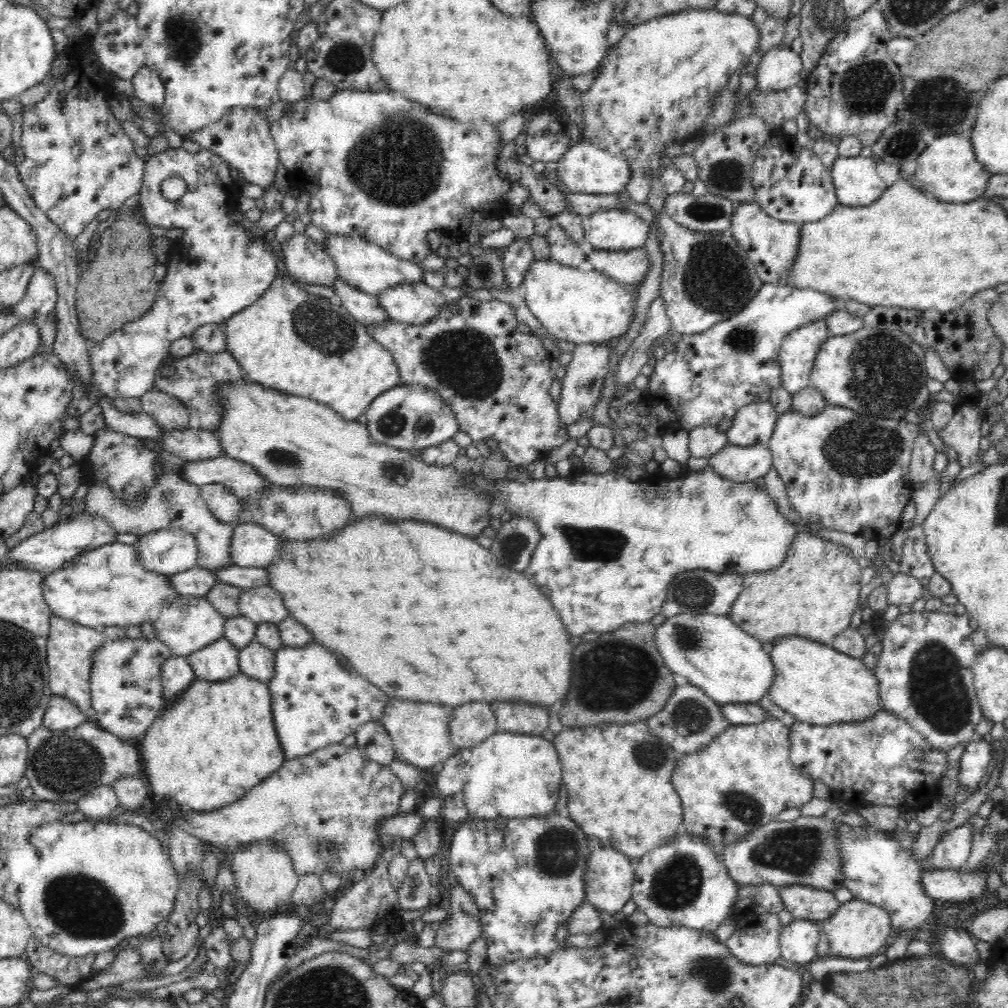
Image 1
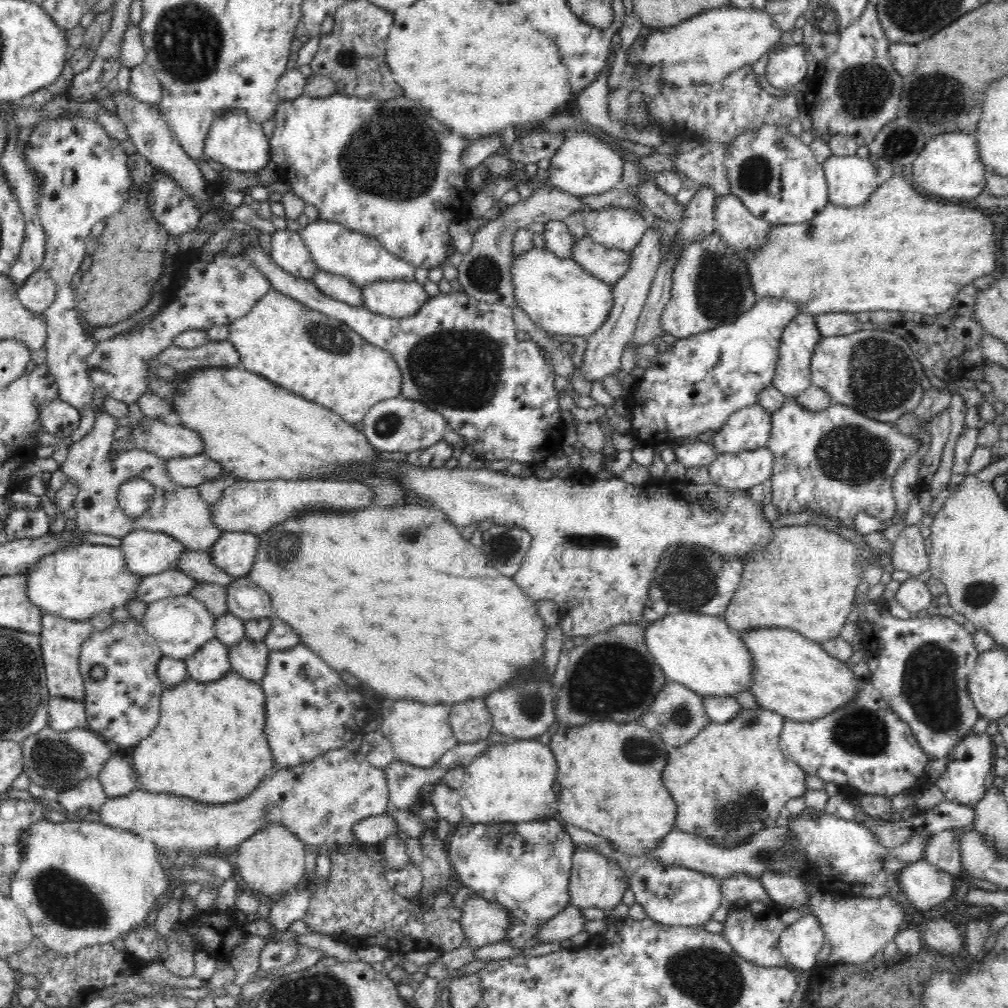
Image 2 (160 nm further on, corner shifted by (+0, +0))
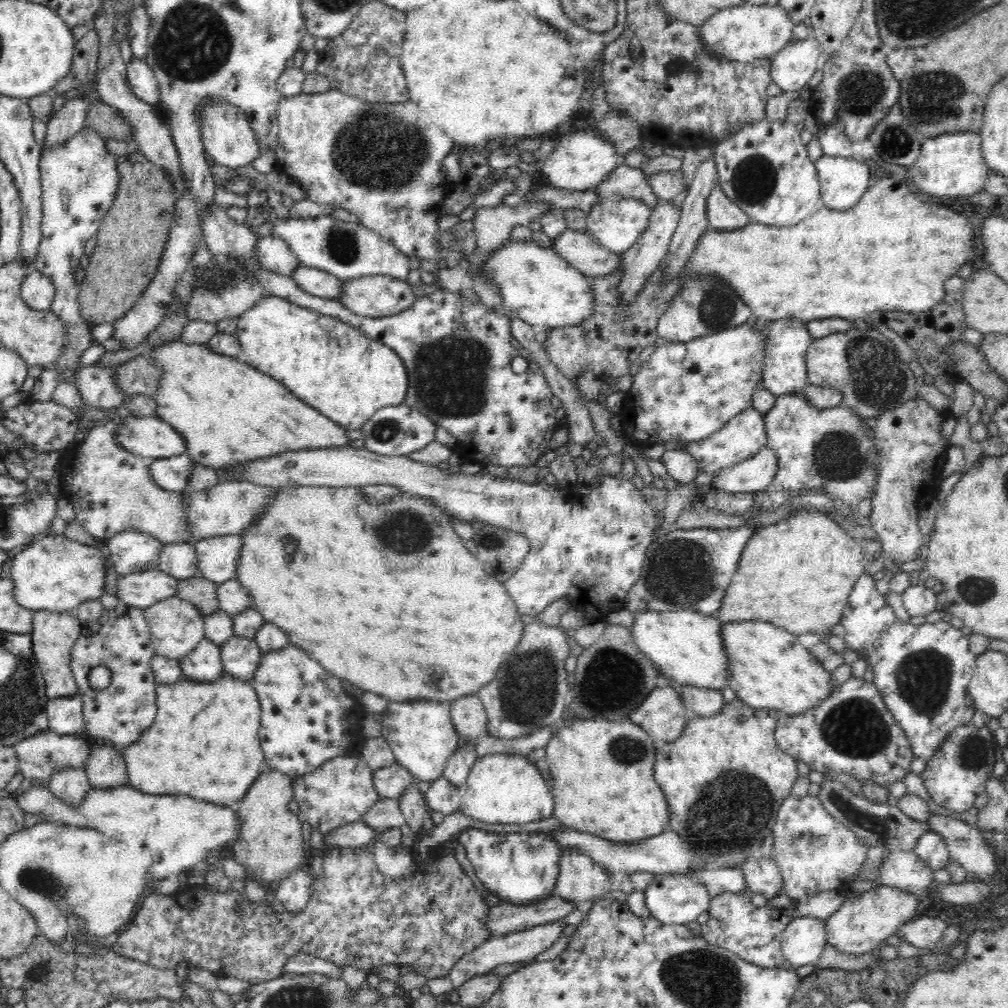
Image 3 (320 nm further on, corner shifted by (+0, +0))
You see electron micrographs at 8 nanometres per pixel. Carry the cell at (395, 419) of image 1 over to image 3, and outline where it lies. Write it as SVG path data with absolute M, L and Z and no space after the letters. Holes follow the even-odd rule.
M402 403L398 406L384 406L376 410L376 414L359 429L362 432L366 449L383 455L408 455L412 451L423 449L434 441L436 428L435 422L432 422L426 414Z

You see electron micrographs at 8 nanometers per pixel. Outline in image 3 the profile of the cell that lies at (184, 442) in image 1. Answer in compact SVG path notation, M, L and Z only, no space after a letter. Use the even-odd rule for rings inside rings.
M156 416L119 419L115 441L149 461L176 456L187 449L183 436Z

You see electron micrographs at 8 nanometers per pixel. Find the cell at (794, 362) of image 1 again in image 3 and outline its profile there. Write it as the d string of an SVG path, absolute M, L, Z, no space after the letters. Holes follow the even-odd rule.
M795 318L769 321L762 328L765 334L766 356L764 356L762 386L772 394L785 395L800 392L807 384L807 351L814 338L804 322Z

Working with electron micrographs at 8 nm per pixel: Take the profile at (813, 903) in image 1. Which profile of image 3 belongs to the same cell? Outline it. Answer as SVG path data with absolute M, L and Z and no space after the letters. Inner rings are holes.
M752 857L742 864L747 890L764 895L768 900L781 894L783 878L778 865L770 858Z

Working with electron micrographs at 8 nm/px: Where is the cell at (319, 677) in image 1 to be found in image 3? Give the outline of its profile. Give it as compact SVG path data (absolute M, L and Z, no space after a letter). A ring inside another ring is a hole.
M289 644L264 653L249 681L262 707L259 731L264 750L262 773L304 776L328 760L349 754L350 746L361 740L363 706L360 706L360 722L342 722L346 712L354 710L353 695L344 690L341 678L328 672L309 651Z

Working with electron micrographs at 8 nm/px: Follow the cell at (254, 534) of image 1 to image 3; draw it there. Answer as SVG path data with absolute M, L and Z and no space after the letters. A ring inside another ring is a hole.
M218 535L194 544L196 566L201 576L214 583L235 578L242 541L240 535Z

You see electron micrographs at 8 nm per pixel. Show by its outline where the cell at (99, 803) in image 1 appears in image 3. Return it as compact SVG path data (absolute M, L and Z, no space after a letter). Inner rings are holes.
M80 768L56 770L45 785L55 797L70 805L79 805L87 797L87 792L92 790L85 770Z

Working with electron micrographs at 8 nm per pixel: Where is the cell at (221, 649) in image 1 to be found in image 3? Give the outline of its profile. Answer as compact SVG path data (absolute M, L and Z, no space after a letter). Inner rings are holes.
M204 639L192 652L177 659L184 678L193 681L213 681L223 672L221 645Z

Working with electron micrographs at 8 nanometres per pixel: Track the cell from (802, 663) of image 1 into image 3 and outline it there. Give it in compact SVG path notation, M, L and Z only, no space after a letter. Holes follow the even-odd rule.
M744 621L723 623L721 626L723 647L727 651L729 675L727 686L736 693L737 699L748 707L756 709L776 709L781 715L802 714L824 703L836 690L830 683L830 675L817 658L799 643L798 636L771 622Z

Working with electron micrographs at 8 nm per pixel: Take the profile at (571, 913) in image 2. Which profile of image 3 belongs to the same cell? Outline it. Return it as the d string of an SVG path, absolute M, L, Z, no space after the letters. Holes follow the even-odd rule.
M554 920L554 922L548 922L542 924L542 926L532 927L520 932L495 937L491 936L486 942L482 942L480 946L477 946L472 952L464 954L464 956L456 962L453 971L453 986L456 994L458 994L458 988L462 986L464 982L481 975L486 975L494 970L496 966L500 966L500 964L514 964L514 962L534 959L540 952L548 950L548 948L556 942L561 936L564 927L561 920Z

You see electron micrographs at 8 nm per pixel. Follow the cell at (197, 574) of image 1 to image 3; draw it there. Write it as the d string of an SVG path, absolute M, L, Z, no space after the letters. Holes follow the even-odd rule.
M158 569L122 575L116 584L116 597L122 607L145 609L155 602L175 596L179 579Z

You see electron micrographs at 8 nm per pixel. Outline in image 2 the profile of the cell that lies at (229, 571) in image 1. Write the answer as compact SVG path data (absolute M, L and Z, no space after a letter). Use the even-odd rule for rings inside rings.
M184 551L177 569L190 578L194 578L198 583L228 586L234 582L234 579L238 579L218 568L211 561L211 555L208 551Z

